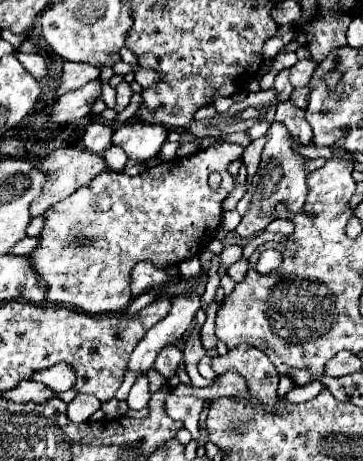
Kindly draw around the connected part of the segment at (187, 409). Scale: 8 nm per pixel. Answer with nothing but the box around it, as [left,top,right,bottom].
[164,393,204,439]

